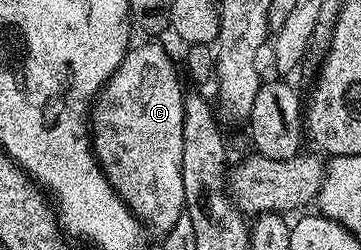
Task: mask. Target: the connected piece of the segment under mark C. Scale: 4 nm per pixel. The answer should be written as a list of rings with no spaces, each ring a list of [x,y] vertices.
[[[144,42],[124,53],[124,61],[114,70],[112,77],[105,82],[100,90],[99,96],[94,101],[94,107],[90,112],[90,143],[92,155],[100,163],[100,169],[104,172],[104,177],[110,182],[110,186],[124,199],[128,209],[136,216],[136,219],[144,225],[149,233],[168,233],[178,222],[178,218],[185,215],[184,211],[184,191],[182,190],[182,122],[184,121],[184,97],[185,91],[180,90],[180,80],[176,77],[176,68],[172,65],[172,60],[168,57],[166,49],[160,42]]]

